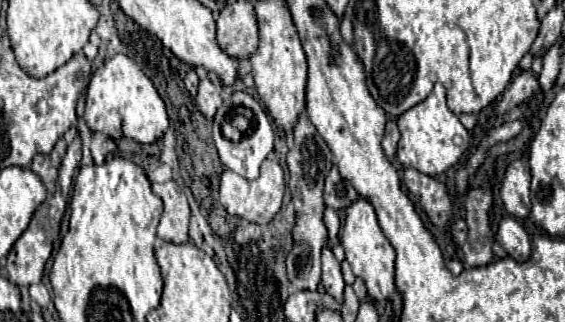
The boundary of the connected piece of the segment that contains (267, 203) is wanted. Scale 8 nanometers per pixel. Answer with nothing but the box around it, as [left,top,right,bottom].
[220,158,286,224]

